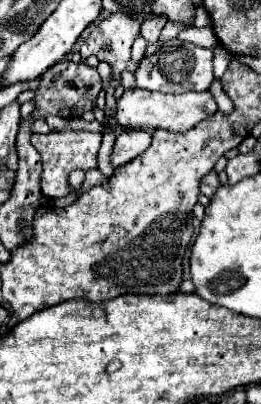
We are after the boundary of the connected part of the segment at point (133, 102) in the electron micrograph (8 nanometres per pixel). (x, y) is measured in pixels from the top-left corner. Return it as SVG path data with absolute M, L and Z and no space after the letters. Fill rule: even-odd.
M125 90L121 100L117 100L117 112L113 120L123 128L149 128L149 130L169 130L169 132L187 132L201 120L217 112L217 102L209 90L205 92L187 92L187 94L161 94L149 90Z

